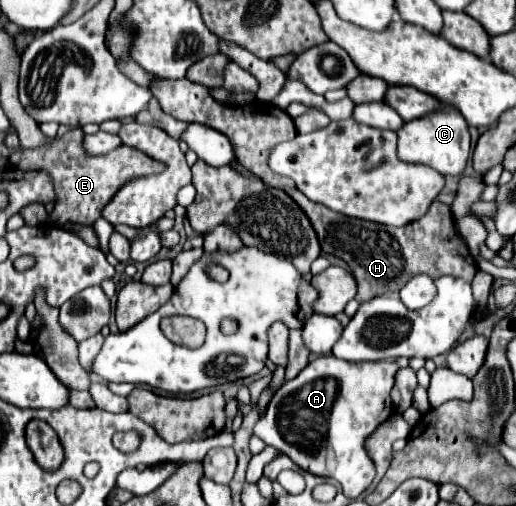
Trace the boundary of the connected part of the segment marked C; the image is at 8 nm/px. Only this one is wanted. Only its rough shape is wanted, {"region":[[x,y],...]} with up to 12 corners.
{"region":[[453,109],[403,123],[397,155],[461,175],[469,129]]}

